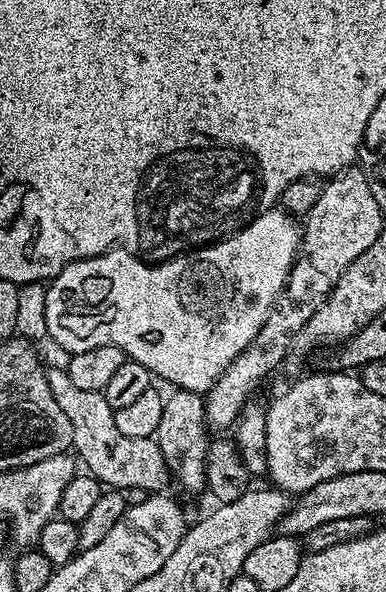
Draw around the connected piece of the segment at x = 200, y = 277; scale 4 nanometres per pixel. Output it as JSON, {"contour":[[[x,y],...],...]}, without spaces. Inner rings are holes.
{"contour":[[[274,206],[269,211],[262,212],[260,216],[255,217],[246,228],[241,229],[236,235],[228,236],[226,240],[219,240],[215,244],[207,244],[202,249],[190,250],[171,260],[160,261],[156,266],[144,264],[138,257],[132,256],[130,252],[124,250],[110,250],[95,258],[77,260],[48,281],[45,290],[47,294],[48,339],[54,340],[65,351],[65,354],[95,350],[95,346],[119,346],[119,350],[123,350],[128,359],[147,366],[149,373],[154,377],[162,376],[167,383],[173,384],[169,386],[174,389],[182,388],[188,392],[204,394],[219,378],[219,374],[223,374],[223,370],[227,370],[230,360],[235,359],[252,342],[255,334],[259,334],[267,314],[276,304],[277,298],[285,289],[286,284],[289,283],[289,271],[293,268],[294,260],[297,259],[297,250],[302,238],[298,221],[296,224],[293,220],[296,219],[290,213]]]}

